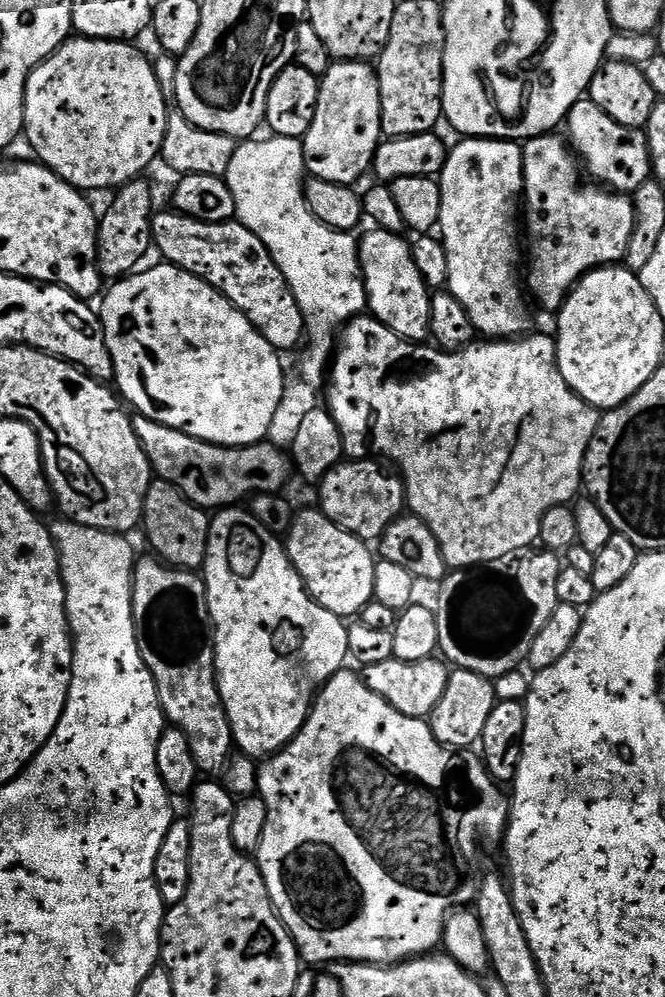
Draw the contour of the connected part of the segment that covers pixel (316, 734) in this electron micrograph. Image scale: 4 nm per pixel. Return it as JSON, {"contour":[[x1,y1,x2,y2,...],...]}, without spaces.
{"contour":[[338,671,325,682,323,688,316,693,312,709,300,732,284,748,267,757,258,768,258,794,266,802,268,817,266,830,262,834,260,847,254,853,254,859,260,865,260,873,266,882,272,905,276,907,276,913,295,940,301,961,308,966,328,966,333,962,387,966,439,949,444,938,444,922,448,919,448,913,461,906,471,905,476,899,476,867,480,864,480,840,489,836,496,842,503,841,504,833,508,830,509,797,500,793,501,785,493,780,483,759,477,753,475,756,475,751,468,750,457,755,460,757,456,764,460,768,452,768,453,753,436,741,431,723,427,719,419,720,406,714,398,714,398,710,394,710,390,702,386,702,381,696,374,694,370,686,366,686,359,671,348,671]]}

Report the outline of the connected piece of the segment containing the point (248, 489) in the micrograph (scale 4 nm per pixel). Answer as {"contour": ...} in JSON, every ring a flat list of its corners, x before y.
{"contour":[[139,414,132,416,132,425,138,434,138,442,142,442,142,450,146,450,146,458,152,463,153,473,159,479,168,480,199,508,219,510,236,506,260,492,280,492,288,480,289,457,285,449,283,452,269,442,245,448,223,448]]}

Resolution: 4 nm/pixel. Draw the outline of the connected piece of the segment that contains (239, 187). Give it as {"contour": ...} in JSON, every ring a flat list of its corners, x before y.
{"contour":[[268,136,266,140,250,138,237,143,230,160,226,179,230,194,234,194,235,219,249,228,266,246,274,258,278,270,286,278,304,319,306,339,299,349,300,376,312,388,323,389,326,373,338,347,338,333,349,320,361,315,368,306,368,291,360,269,360,246,352,232,339,232,322,222,310,210,304,197,306,169,304,166,304,145,301,139,285,136]]}

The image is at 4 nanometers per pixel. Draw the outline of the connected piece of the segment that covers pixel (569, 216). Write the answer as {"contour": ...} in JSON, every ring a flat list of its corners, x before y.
{"contour":[[549,134,547,136,536,136,533,140,527,141,523,145,524,149,524,190,522,193,522,228,528,231,528,240,526,236,526,288,532,296,551,314,559,313,560,307,564,304,564,299,569,296,580,282,580,277,585,276,587,272,593,272,595,268,605,266,616,266,623,261,627,254,627,247,630,246,630,238,634,232,635,224,635,206,633,201,627,195,611,191,599,183,587,182,583,184,580,181,580,172,582,176,582,164,575,152,572,151,569,141,560,134]]}

